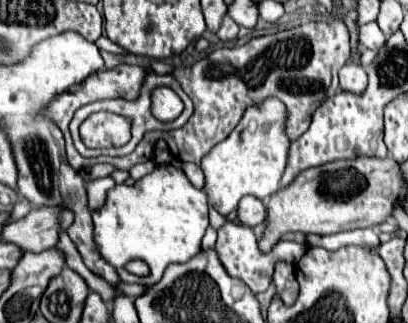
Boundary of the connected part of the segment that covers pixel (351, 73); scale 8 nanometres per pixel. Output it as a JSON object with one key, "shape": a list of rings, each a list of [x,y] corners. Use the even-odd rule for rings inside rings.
{"shape":[[[347,63],[341,71],[339,71],[339,85],[345,91],[363,91],[367,83],[367,75],[365,69],[357,63]]]}

